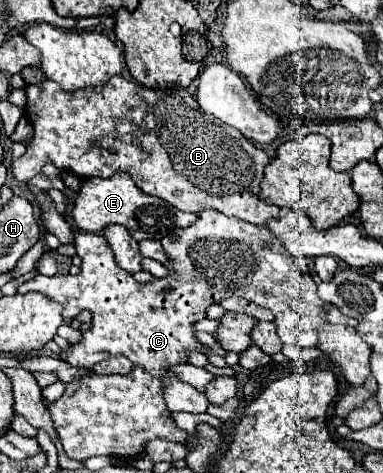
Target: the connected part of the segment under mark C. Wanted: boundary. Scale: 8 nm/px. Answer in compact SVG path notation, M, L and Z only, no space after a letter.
M204 210L204 212L198 212L196 216L198 216L198 220L194 224L190 224L188 228L174 230L160 240L164 252L168 254L168 262L164 264L168 270L168 276L164 276L164 278L156 278L146 284L136 282L132 278L132 274L122 272L122 268L118 268L114 264L114 254L110 252L110 246L106 244L106 240L100 238L100 234L82 234L82 232L74 230L76 250L78 250L78 256L82 258L80 274L76 274L76 276L72 276L72 274L34 276L32 280L18 286L18 294L40 292L40 294L52 298L62 304L62 308L64 308L62 316L70 318L70 320L74 320L82 310L92 312L92 330L82 334L84 336L82 342L70 346L68 354L62 354L70 366L92 368L94 364L108 360L112 356L126 356L134 366L142 366L144 372L148 372L150 376L154 376L162 382L164 404L170 412L202 414L202 412L206 412L206 408L210 404L206 394L196 390L190 384L181 382L170 368L176 364L186 364L190 348L196 348L200 352L208 350L206 346L202 346L200 342L194 340L192 324L204 318L206 308L210 304L214 304L214 302L218 304L230 296L240 296L248 302L264 306L274 314L274 324L276 324L280 342L296 344L300 348L316 346L318 324L328 324L328 322L336 324L338 322L338 324L354 326L356 320L344 316L338 308L334 308L334 304L326 304L318 298L316 284L310 276L308 260L294 260L294 256L286 256L286 252L282 252L282 244L278 244L278 240L274 240L274 236L270 236L268 228L256 226L256 224L250 224L250 222L244 222L238 218L230 218L216 210Z

